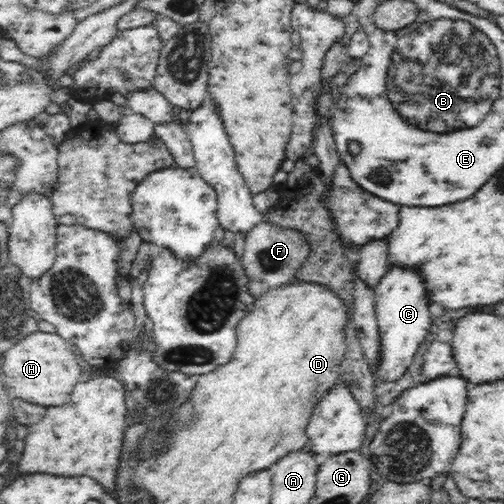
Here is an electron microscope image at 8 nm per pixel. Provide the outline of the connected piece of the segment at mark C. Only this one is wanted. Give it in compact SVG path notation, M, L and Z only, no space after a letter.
M392 266L380 278L375 287L376 321L380 327L379 346L380 360L378 366L370 368L375 384L396 382L413 363L420 343L430 333L430 301L426 291L425 280L415 268Z

